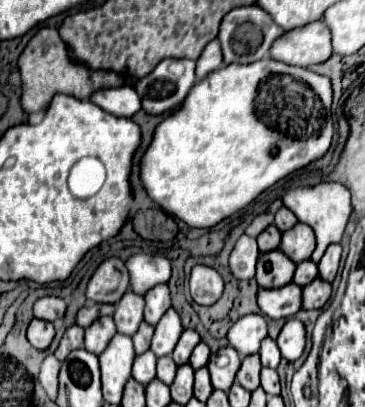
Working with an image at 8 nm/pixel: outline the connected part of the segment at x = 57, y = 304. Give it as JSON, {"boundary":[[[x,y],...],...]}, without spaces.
{"boundary":[[[43,297],[33,307],[35,317],[39,317],[43,321],[55,321],[55,319],[63,317],[65,311],[67,311],[67,305],[61,297]]]}

